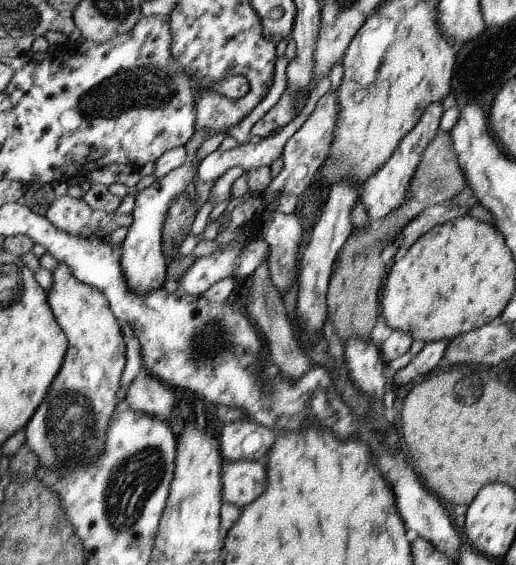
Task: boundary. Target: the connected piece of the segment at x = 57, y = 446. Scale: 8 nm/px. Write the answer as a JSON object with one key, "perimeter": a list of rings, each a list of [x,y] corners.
{"perimeter":[[[58,262],[58,266],[52,271],[50,306],[54,306],[54,318],[57,322],[62,322],[62,330],[70,334],[70,354],[65,354],[66,366],[62,366],[62,374],[54,378],[54,390],[50,390],[50,398],[46,398],[42,406],[38,406],[38,414],[33,414],[26,426],[25,443],[38,456],[39,464],[60,474],[74,470],[76,466],[96,462],[102,456],[114,410],[116,406],[120,406],[116,394],[120,390],[122,366],[126,364],[126,346],[118,320],[110,312],[108,303],[109,299],[103,291],[82,282],[64,262]]]}

